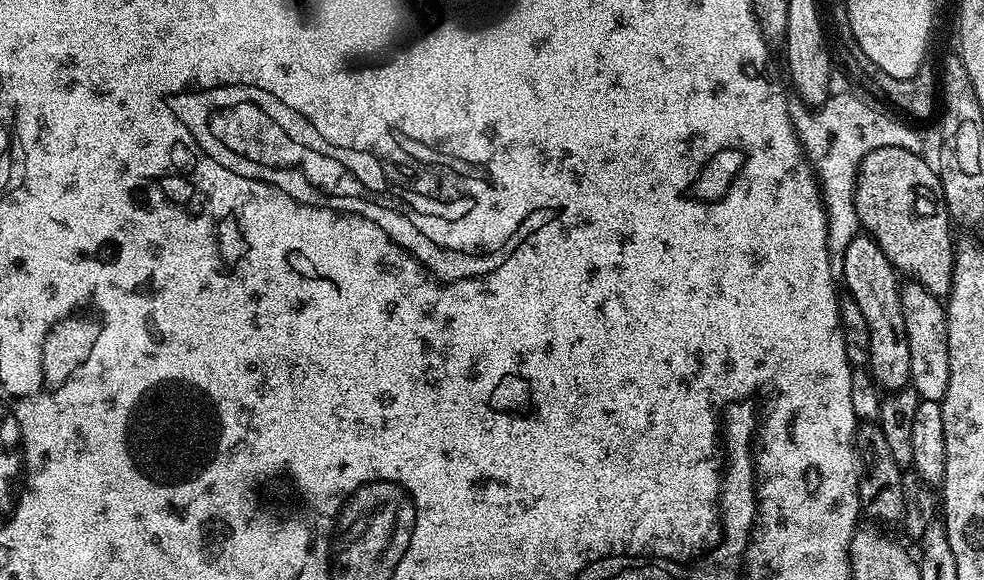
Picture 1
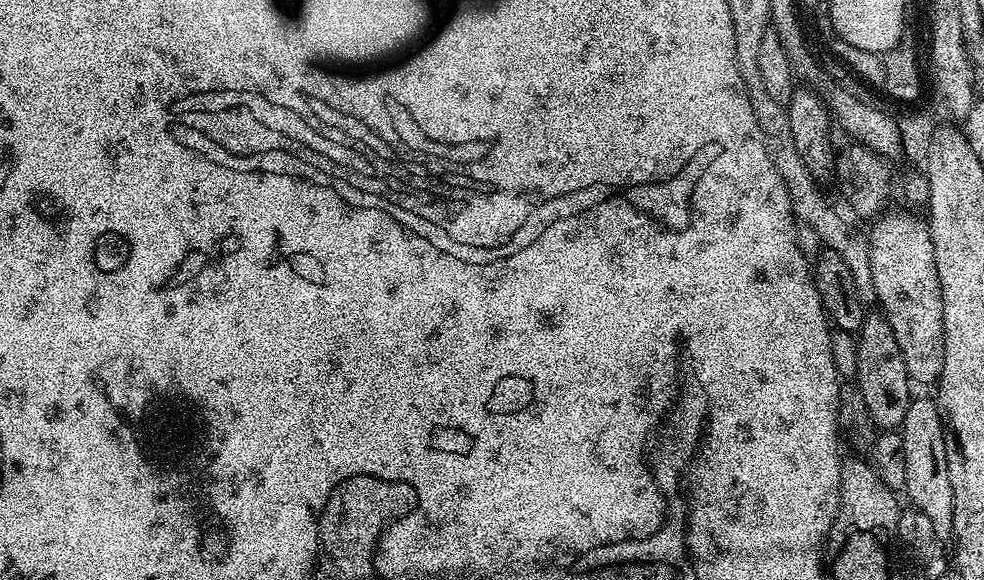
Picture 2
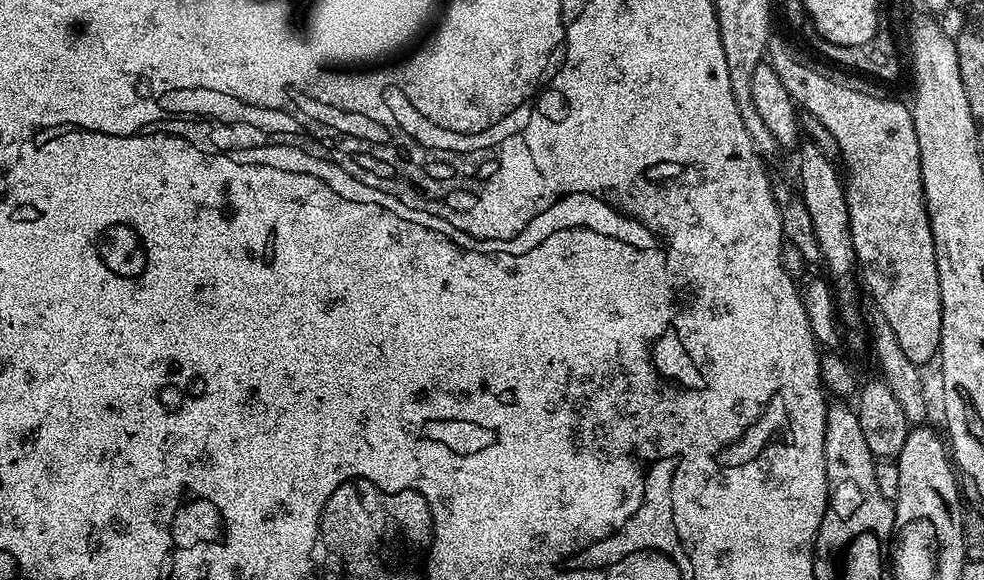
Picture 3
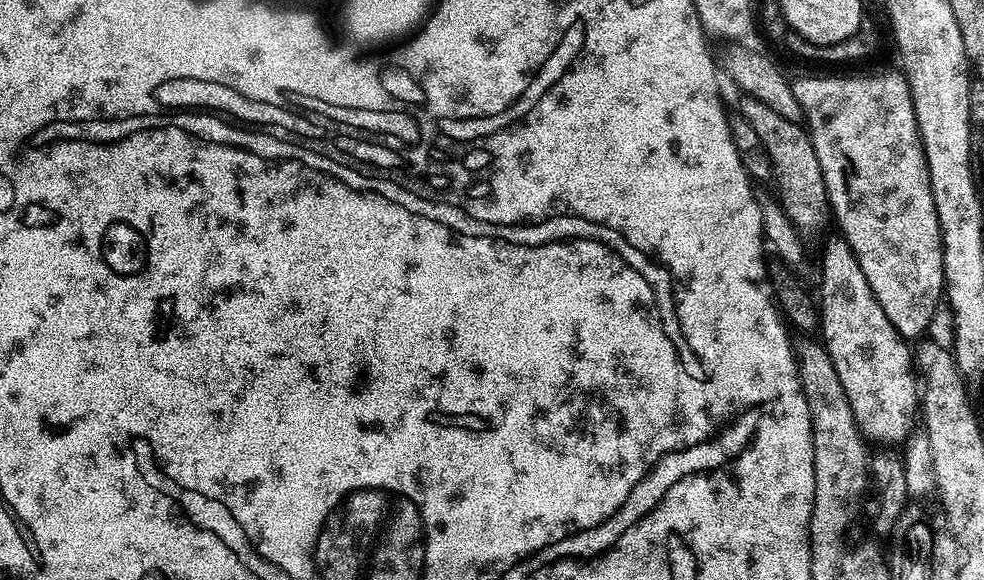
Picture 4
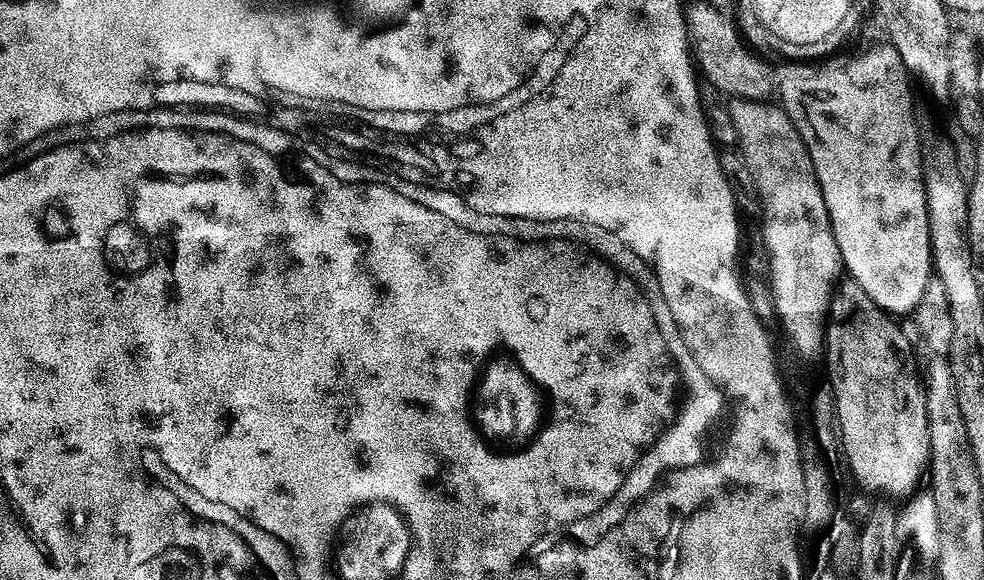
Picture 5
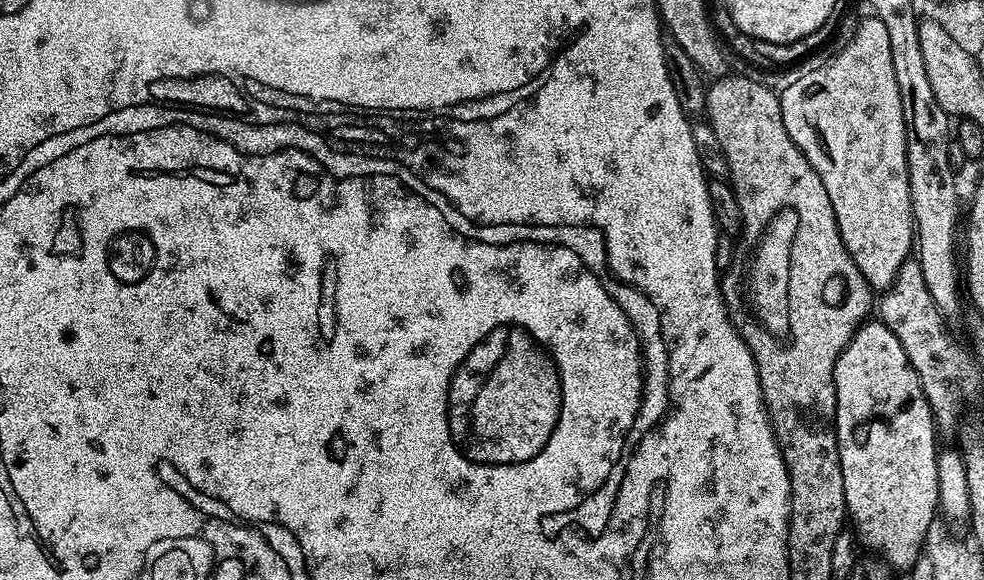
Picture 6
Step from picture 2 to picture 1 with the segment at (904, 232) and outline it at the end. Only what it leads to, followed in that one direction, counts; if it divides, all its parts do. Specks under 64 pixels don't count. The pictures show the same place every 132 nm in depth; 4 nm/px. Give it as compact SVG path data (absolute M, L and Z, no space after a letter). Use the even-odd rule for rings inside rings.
M910 282L908 285L905 283L901 287L900 302L910 346L910 386L920 395L921 400L941 401L946 394L946 386L950 386L950 346L945 305L917 282Z

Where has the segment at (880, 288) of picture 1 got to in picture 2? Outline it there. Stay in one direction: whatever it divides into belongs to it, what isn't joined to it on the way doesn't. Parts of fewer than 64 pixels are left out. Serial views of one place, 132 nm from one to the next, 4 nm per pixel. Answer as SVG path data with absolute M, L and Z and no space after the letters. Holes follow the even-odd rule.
M882 314L875 315L865 315L856 336L857 372L854 384L866 406L870 406L870 418L874 418L877 429L896 430L906 418L907 407L914 397L913 385L908 379L906 362L902 362L902 350L898 350L898 341L894 339L894 330L890 330L890 322Z

